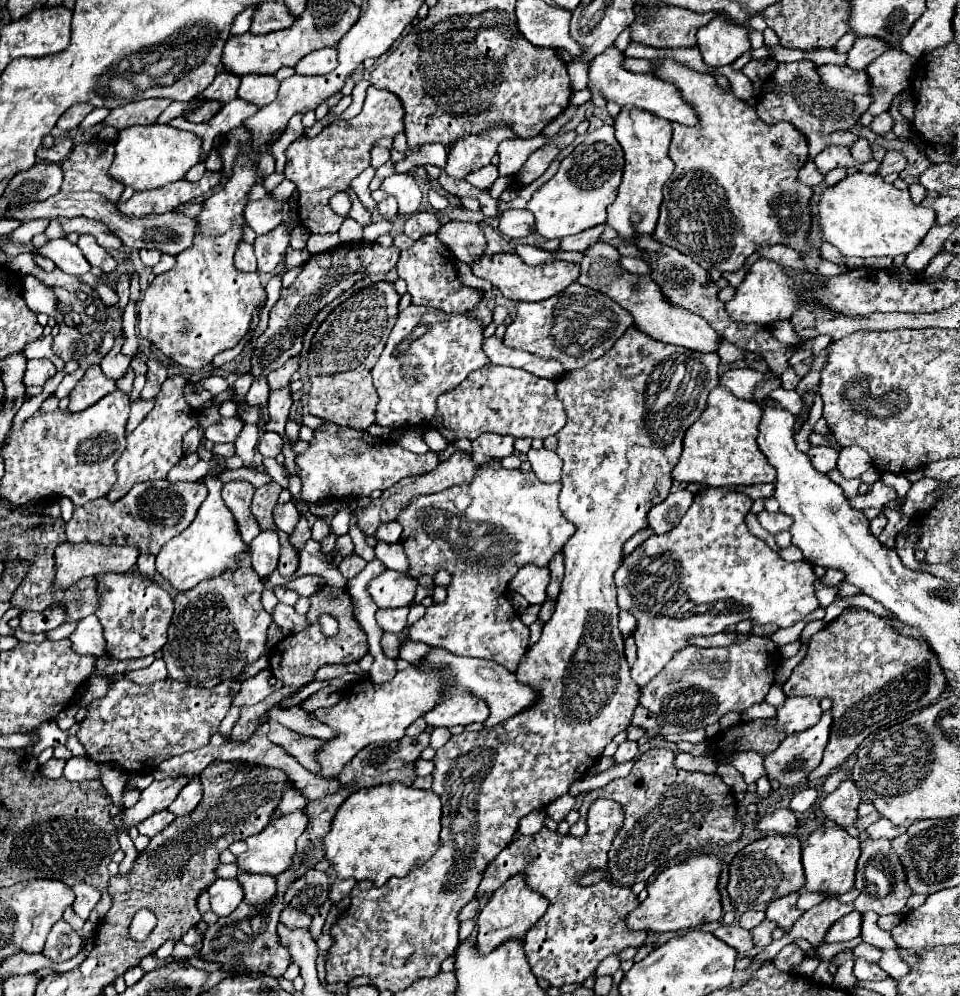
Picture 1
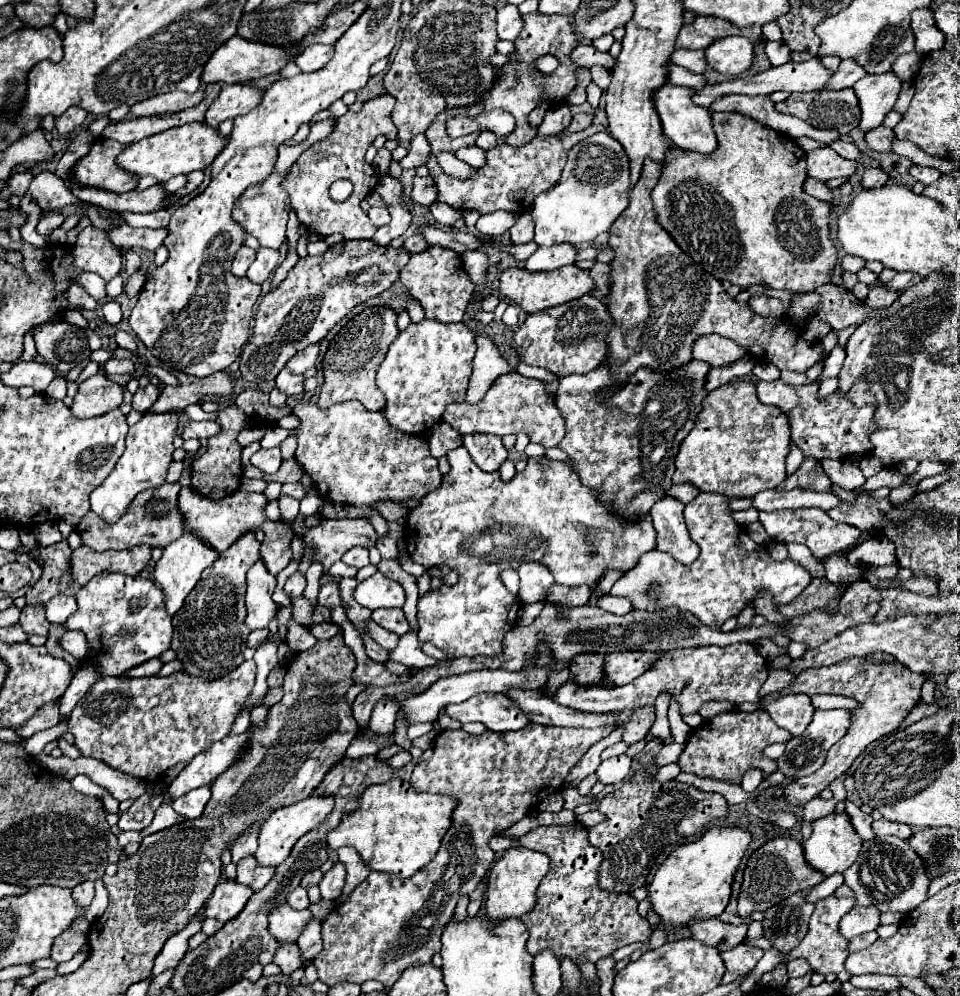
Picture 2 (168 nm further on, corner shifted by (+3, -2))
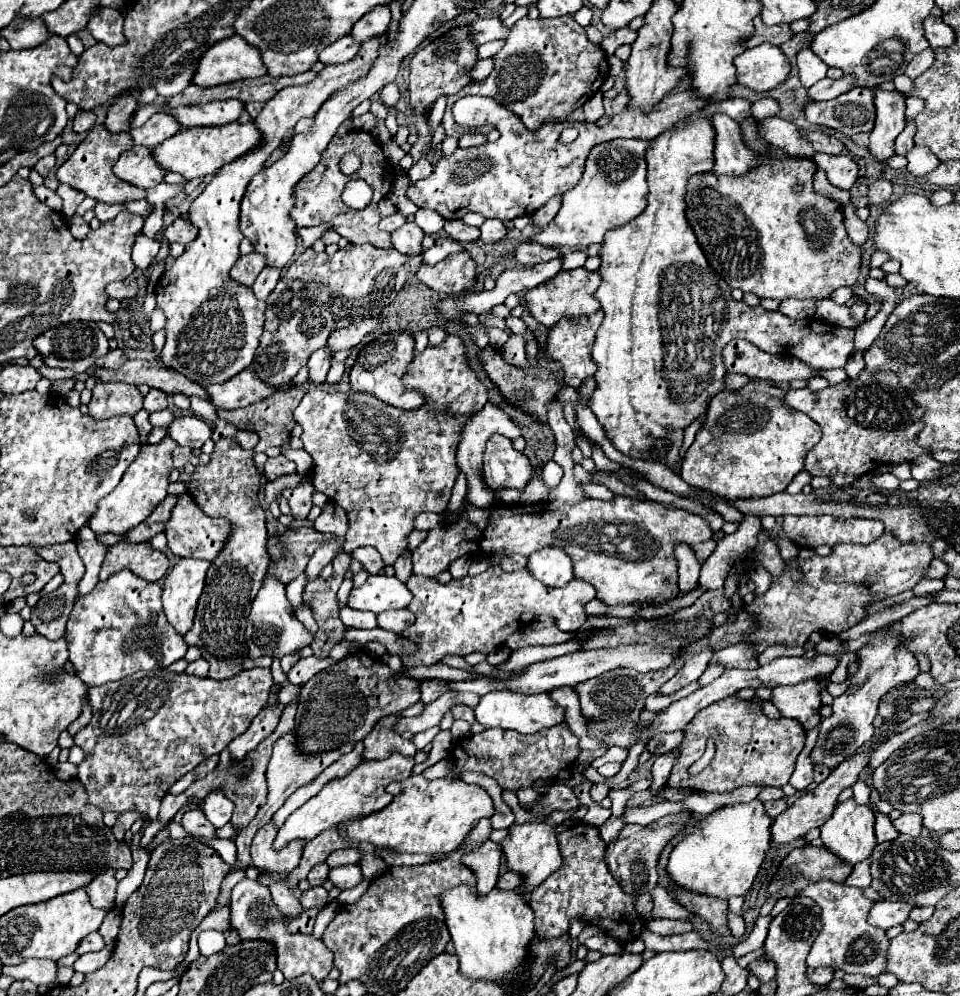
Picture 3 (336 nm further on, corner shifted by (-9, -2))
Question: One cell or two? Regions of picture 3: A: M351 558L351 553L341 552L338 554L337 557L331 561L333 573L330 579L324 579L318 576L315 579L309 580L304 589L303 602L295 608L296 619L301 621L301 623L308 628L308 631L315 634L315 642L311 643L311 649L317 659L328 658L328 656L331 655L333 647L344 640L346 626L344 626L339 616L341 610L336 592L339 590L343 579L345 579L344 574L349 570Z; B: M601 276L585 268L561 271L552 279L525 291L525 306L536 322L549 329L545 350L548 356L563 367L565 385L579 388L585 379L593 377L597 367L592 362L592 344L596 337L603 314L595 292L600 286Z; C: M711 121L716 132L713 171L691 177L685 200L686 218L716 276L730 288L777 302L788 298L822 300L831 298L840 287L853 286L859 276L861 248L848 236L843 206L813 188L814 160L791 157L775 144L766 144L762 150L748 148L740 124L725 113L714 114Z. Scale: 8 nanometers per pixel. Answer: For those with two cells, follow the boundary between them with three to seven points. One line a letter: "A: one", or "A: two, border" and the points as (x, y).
A: two, border (303, 602), (309, 605), (313, 619), (317, 624), (315, 633)
B: two, border (599, 310), (583, 317), (564, 317), (548, 328)
C: two, border (791, 157), (773, 158), (756, 166), (740, 177), (727, 177), (712, 171)

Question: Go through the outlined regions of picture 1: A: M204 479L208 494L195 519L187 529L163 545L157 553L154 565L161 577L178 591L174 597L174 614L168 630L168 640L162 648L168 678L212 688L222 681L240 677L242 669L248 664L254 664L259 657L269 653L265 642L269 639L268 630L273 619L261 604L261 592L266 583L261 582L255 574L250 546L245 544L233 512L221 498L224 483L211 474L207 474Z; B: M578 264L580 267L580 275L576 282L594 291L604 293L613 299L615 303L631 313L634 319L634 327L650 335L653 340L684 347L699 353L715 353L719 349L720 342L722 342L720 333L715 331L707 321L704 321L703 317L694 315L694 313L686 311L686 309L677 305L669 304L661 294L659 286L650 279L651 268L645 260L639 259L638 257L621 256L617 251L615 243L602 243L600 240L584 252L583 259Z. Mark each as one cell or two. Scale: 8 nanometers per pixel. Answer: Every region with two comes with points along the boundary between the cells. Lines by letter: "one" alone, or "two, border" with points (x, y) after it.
A: two, border (248, 546), (232, 570), (223, 571), (219, 575), (204, 579), (189, 590), (178, 592)
B: two, border (622, 256), (618, 261), (626, 270), (649, 277)

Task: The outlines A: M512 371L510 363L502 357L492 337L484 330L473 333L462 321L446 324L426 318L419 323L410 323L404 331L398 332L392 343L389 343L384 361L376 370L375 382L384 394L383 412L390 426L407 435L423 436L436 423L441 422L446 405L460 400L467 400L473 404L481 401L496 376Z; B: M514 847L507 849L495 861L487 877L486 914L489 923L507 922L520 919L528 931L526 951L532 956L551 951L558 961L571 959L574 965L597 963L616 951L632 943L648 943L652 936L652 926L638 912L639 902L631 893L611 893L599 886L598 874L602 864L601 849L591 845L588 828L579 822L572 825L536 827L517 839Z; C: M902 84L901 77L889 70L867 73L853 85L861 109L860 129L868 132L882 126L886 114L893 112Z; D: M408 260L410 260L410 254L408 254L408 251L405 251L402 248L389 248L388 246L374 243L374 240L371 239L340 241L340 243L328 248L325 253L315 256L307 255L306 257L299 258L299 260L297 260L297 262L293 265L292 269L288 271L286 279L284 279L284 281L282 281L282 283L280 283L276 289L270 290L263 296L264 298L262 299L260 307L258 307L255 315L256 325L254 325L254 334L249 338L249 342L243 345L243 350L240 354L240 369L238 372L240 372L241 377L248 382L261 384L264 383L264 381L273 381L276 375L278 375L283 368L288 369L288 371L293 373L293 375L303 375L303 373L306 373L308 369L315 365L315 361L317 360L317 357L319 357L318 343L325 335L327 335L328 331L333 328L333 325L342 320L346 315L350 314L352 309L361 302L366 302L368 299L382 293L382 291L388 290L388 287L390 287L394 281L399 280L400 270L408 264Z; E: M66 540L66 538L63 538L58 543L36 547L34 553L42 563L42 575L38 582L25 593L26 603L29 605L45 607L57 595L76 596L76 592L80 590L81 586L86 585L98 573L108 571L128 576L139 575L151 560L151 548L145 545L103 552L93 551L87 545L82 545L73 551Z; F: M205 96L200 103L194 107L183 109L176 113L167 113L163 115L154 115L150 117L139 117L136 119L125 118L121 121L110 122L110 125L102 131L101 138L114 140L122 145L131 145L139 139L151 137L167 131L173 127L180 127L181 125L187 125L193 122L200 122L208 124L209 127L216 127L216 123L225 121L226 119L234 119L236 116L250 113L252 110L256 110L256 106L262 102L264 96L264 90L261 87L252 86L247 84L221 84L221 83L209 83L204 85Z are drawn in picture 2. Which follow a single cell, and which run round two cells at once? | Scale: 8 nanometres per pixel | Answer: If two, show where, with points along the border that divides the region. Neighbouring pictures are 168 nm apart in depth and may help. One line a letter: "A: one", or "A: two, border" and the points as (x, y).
A: two, border (474, 333), (476, 348), (472, 358), (465, 399)
B: two, border (518, 843), (542, 852), (549, 859), (548, 870), (535, 892), (535, 904), (519, 918)
C: one
D: two, border (317, 344), (311, 344), (302, 350), (298, 350), (284, 364), (285, 367)
E: two, border (72, 550), (68, 558), (71, 578), (81, 585)
F: two, border (223, 84), (204, 114), (205, 121)

